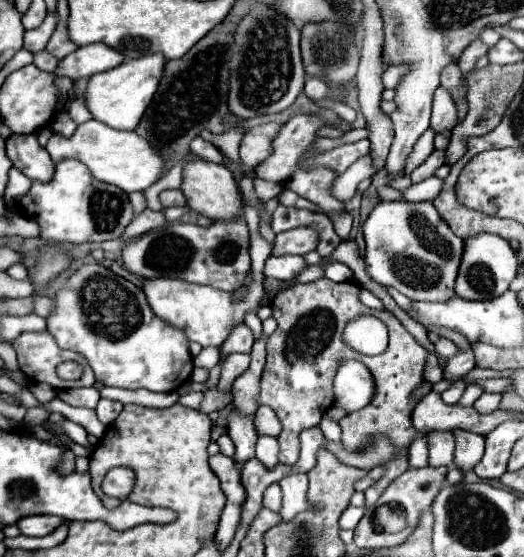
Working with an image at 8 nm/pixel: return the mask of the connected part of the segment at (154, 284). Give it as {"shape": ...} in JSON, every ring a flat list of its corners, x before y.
{"shape":[[244,204,244,218,247,221,250,234,249,254,251,257,251,271,253,280,247,287,245,295,239,301,233,301,233,295,215,287,201,287,191,285,187,281,171,281,171,279,157,279,157,281,143,281,143,291,155,315,169,325,181,329,189,341,199,343,201,347,221,347,223,341,231,335,233,327,243,323,249,311,257,311,263,299,263,267,265,259,271,255,271,245,259,235,259,216,255,208]]}

